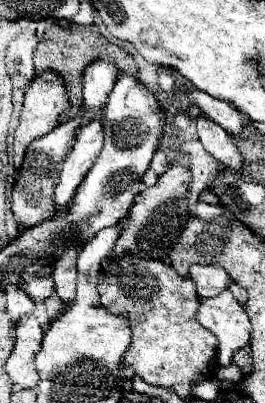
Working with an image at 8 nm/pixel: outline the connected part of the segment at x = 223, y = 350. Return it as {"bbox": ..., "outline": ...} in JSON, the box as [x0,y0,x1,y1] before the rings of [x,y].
{"bbox":[197,289,249,366],"outline":[[[229,289],[221,291],[217,297],[201,299],[197,319],[218,339],[217,363],[220,366],[229,365],[233,353],[249,343],[249,317]]]}

